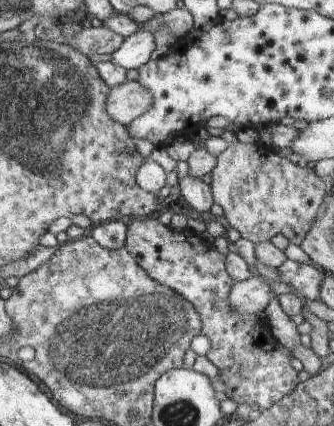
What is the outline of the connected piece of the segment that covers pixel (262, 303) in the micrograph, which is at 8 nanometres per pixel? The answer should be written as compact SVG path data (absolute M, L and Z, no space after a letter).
M252 277L242 282L235 282L230 293L230 304L241 315L257 315L271 307L275 297L273 289L262 277Z

